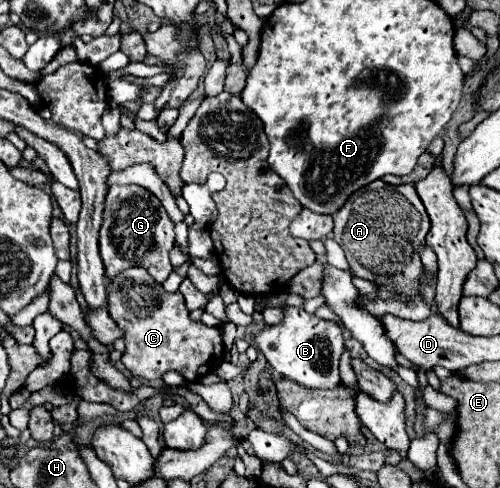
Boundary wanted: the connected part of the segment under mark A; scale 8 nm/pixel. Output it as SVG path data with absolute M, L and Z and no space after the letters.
M412 184L362 188L334 216L334 240L344 248L352 272L374 284L396 284L396 290L406 298L418 292L420 244L424 244L428 230L428 212Z

